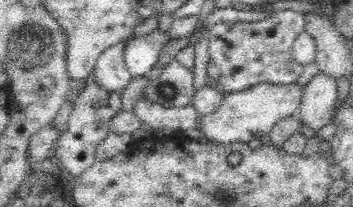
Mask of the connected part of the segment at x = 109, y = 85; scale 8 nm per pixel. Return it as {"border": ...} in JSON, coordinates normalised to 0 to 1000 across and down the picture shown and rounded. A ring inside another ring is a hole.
{"border":[[[377,164],[360,198],[303,232],[278,275],[261,386],[297,440],[337,444],[371,396],[377,372],[354,314],[348,251],[374,184],[382,184]]]}

